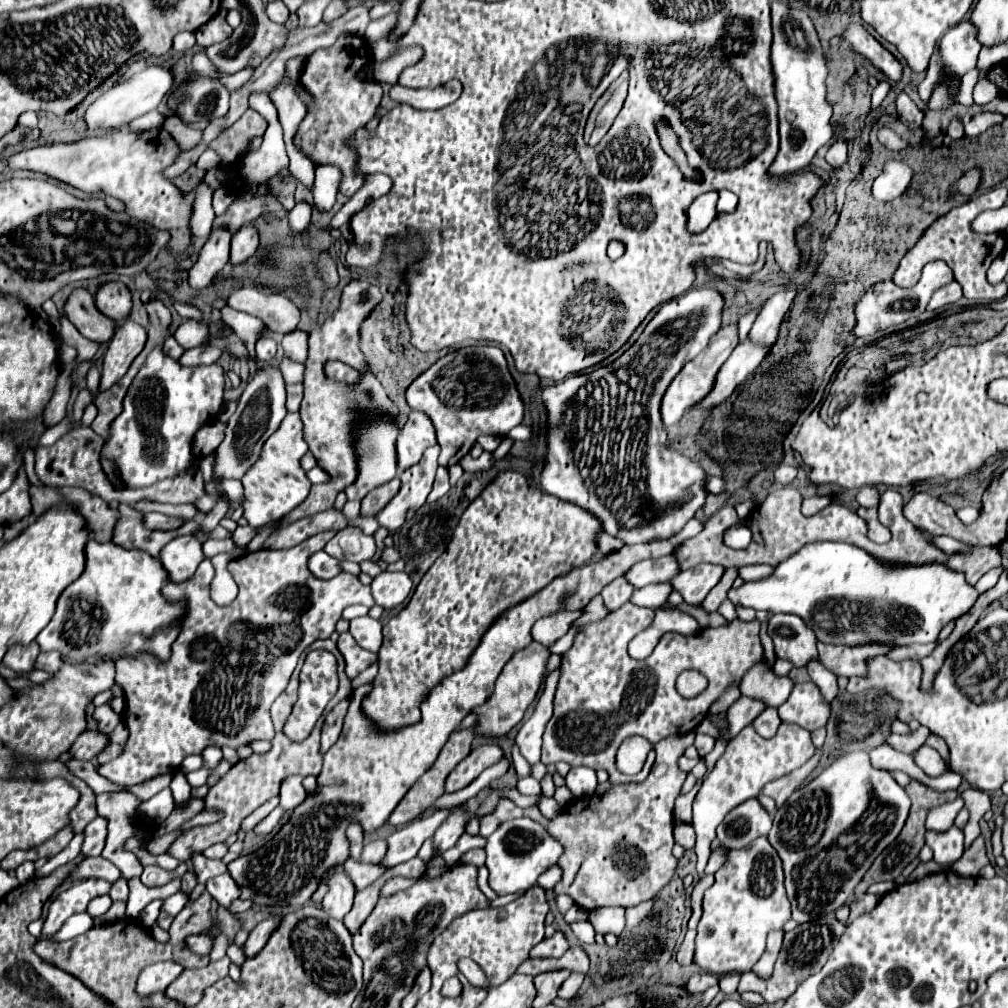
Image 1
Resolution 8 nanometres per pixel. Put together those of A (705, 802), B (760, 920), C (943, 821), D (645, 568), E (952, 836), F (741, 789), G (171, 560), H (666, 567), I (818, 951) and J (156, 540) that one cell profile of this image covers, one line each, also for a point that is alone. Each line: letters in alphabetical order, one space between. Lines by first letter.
A F
B
C
D H
E
G
I
J

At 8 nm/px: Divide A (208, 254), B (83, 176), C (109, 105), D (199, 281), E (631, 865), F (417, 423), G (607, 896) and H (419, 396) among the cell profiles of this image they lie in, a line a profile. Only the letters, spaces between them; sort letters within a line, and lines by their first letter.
A D
B
C
E G
F
H

